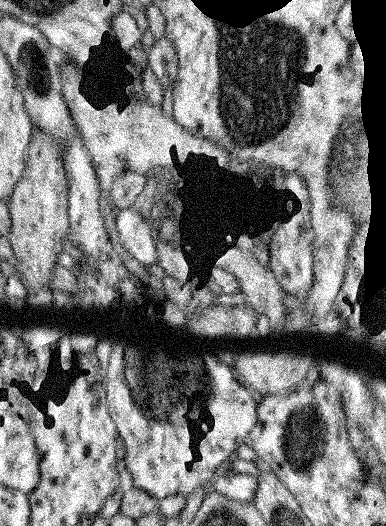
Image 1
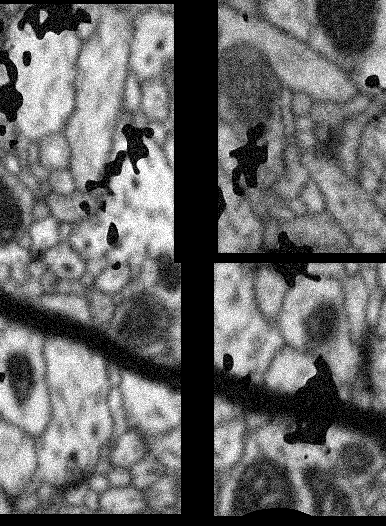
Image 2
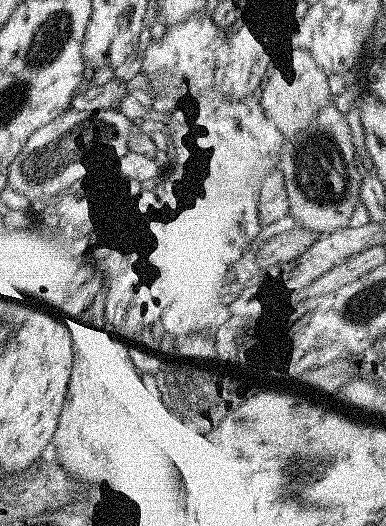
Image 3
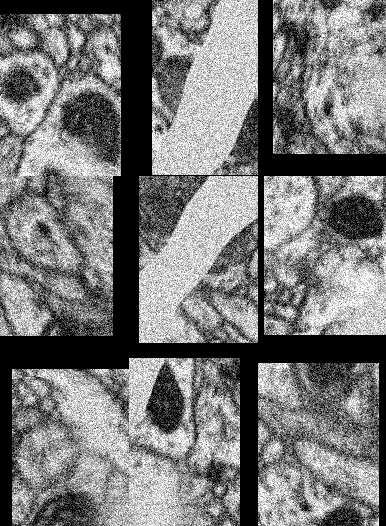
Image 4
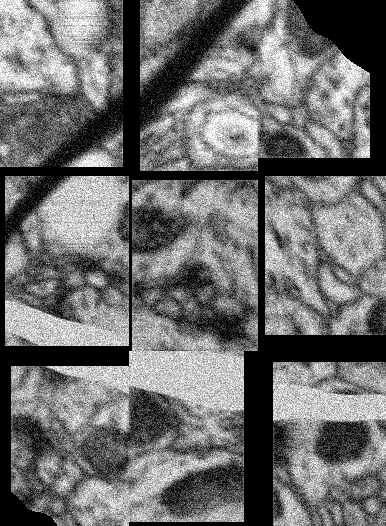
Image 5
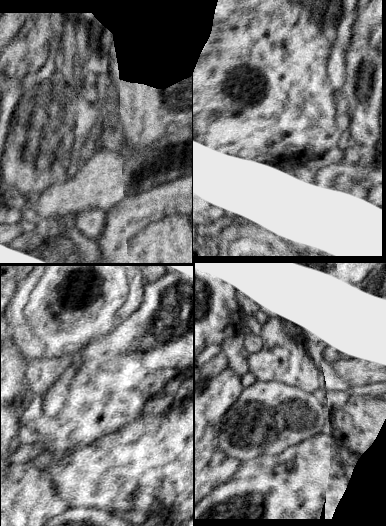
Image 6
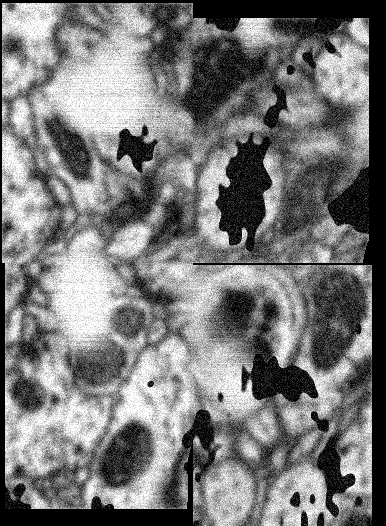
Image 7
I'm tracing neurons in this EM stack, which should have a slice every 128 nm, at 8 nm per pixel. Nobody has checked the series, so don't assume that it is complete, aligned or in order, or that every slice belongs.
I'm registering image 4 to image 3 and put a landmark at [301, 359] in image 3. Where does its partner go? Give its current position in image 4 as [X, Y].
[302, 489]

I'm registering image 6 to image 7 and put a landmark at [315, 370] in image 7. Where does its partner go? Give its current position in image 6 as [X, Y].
[122, 360]

